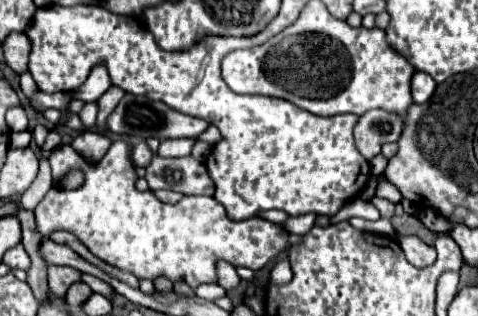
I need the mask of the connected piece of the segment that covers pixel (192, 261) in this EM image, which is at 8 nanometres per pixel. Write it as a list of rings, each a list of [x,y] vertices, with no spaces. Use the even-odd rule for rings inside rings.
[[[117,140],[111,144],[107,154],[97,162],[87,162],[73,146],[61,144],[49,154],[49,164],[53,172],[53,184],[45,198],[35,208],[35,220],[37,230],[41,236],[49,236],[57,230],[65,230],[75,234],[97,258],[103,262],[127,270],[139,280],[151,280],[167,278],[173,284],[185,282],[191,288],[197,288],[199,284],[211,284],[217,282],[217,262],[225,260],[233,266],[245,266],[251,270],[261,270],[271,260],[277,258],[287,246],[289,246],[289,232],[283,224],[275,224],[263,218],[247,218],[241,222],[229,220],[225,214],[225,208],[209,196],[183,196],[177,204],[163,204],[153,190],[137,190],[137,172],[135,164],[131,162],[131,146],[123,140]],[[81,170],[85,176],[85,182],[75,190],[65,190],[61,186],[61,178],[67,176],[67,172]]]

